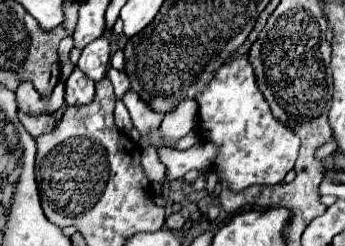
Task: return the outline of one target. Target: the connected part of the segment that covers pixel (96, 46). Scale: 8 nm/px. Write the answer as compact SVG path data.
M100 36L82 50L82 56L80 56L76 66L84 74L88 74L94 82L98 82L100 78L106 76L108 62L110 62L110 44L104 36Z

